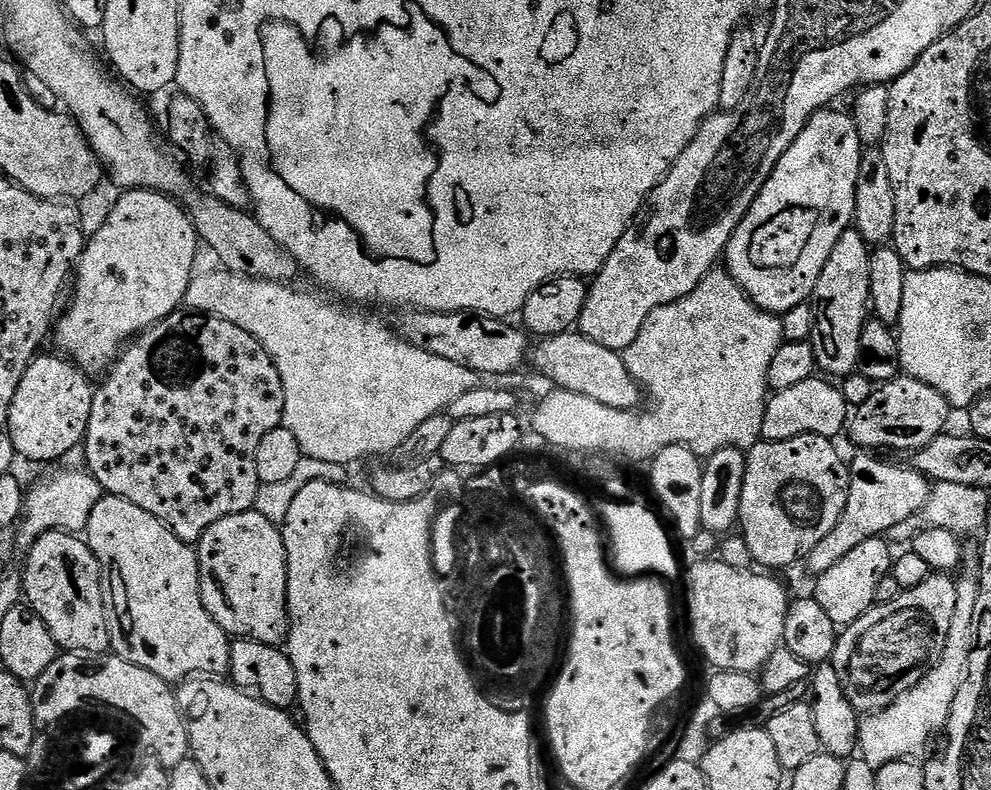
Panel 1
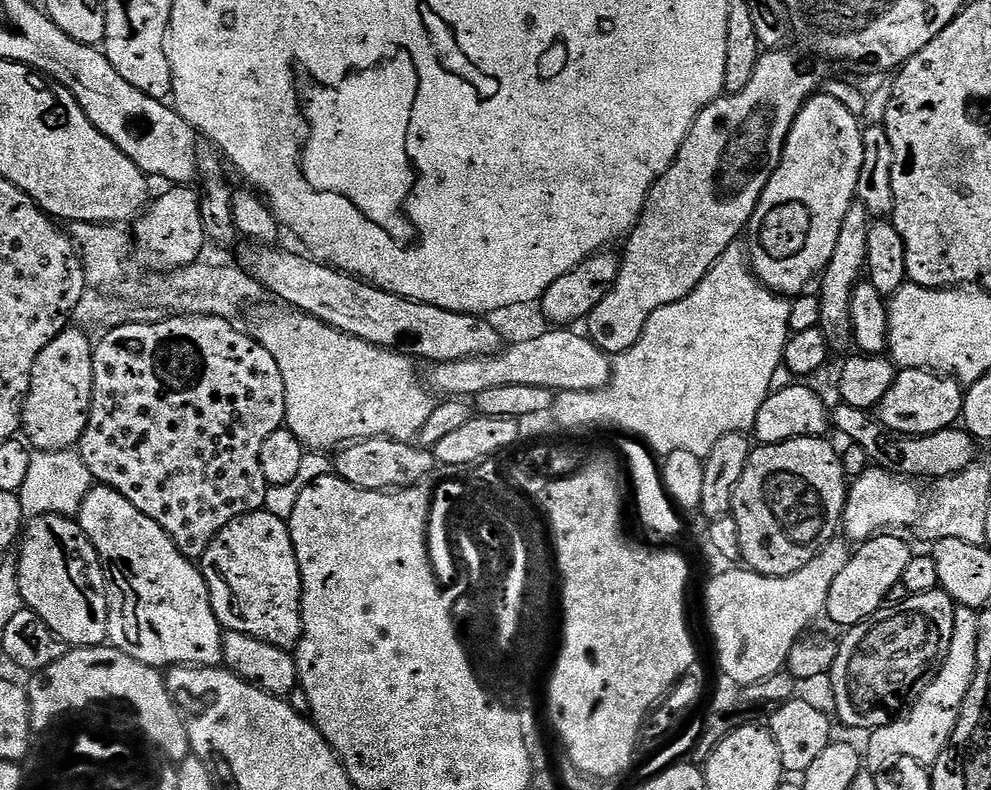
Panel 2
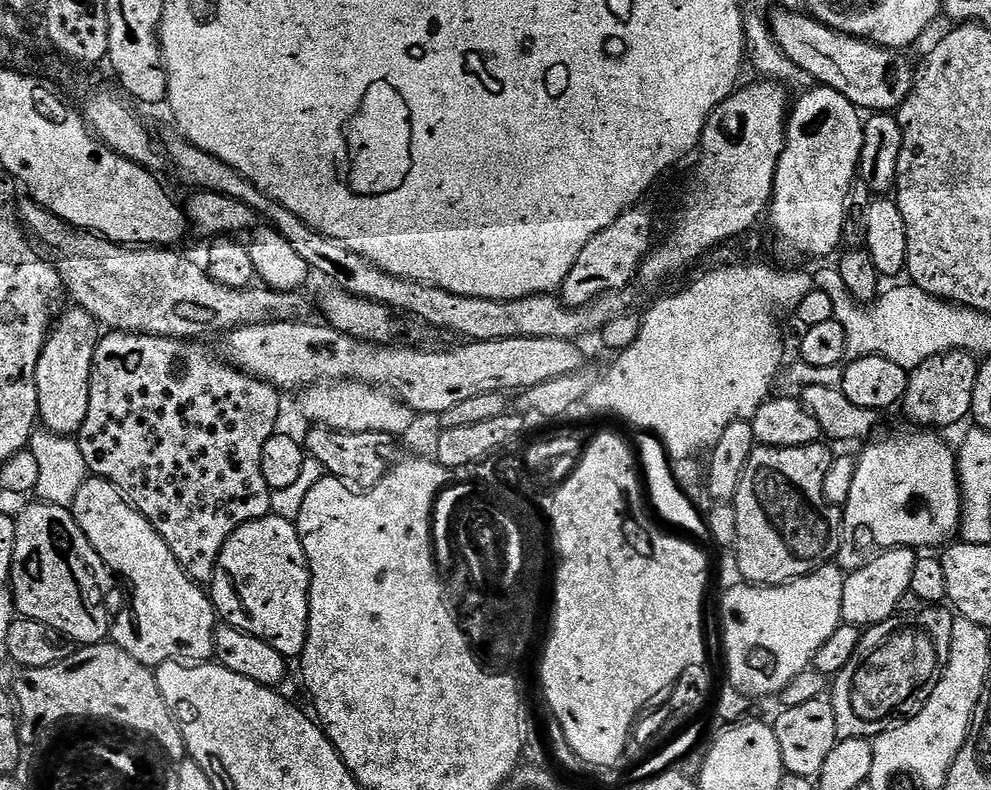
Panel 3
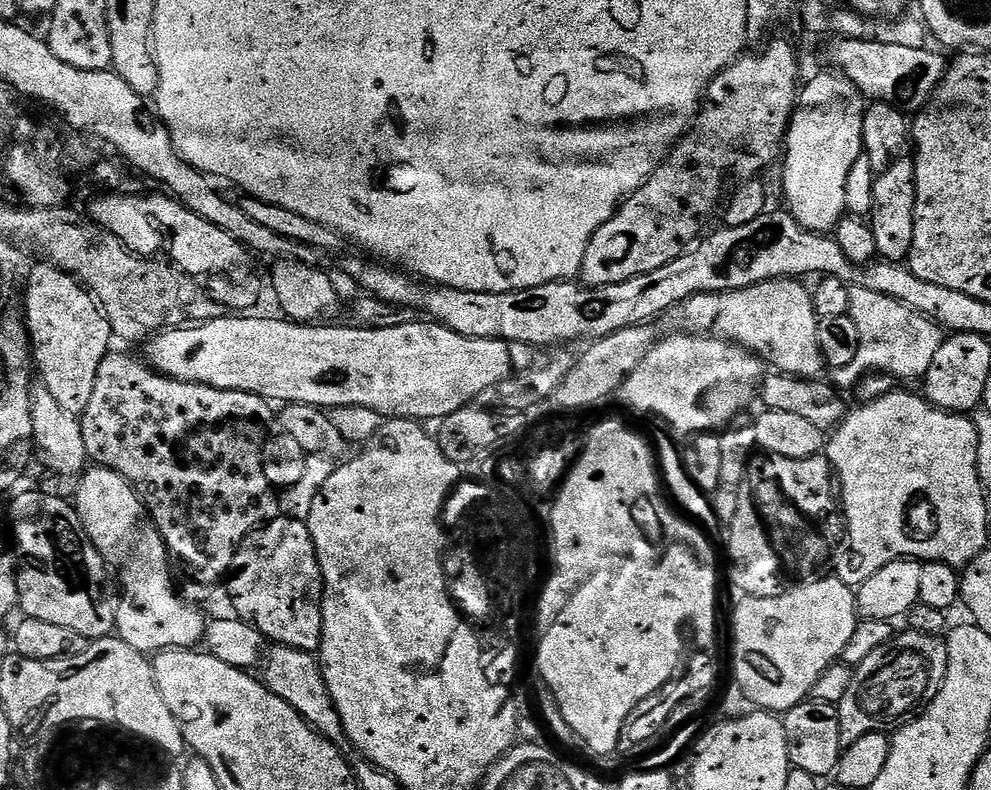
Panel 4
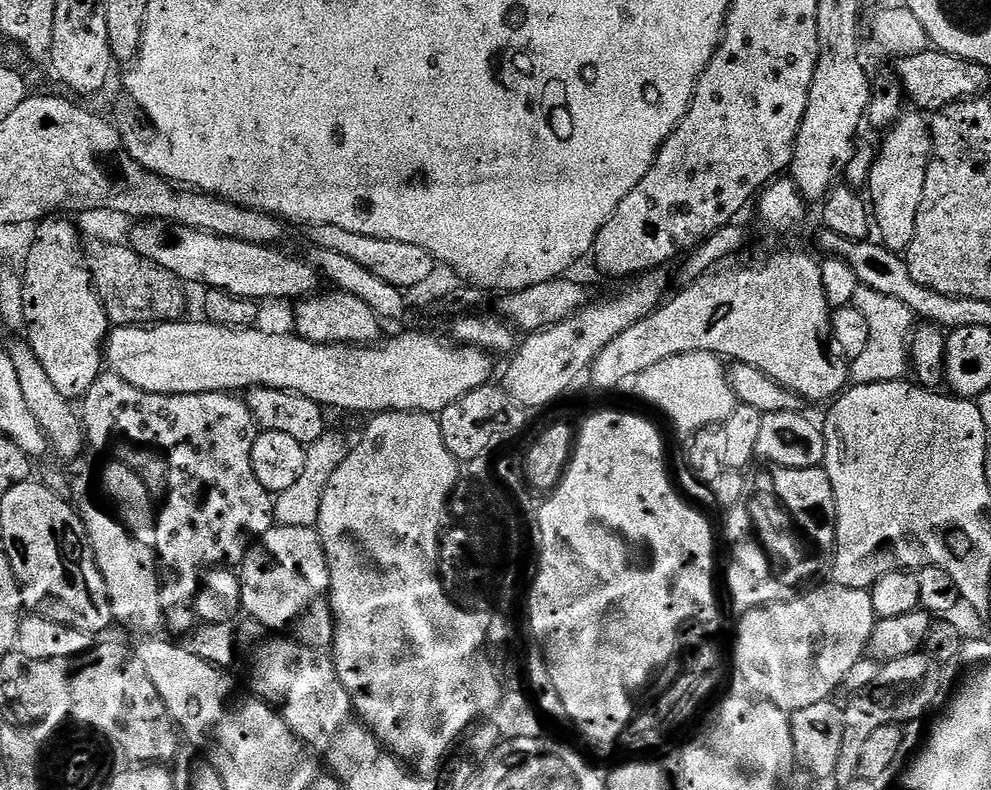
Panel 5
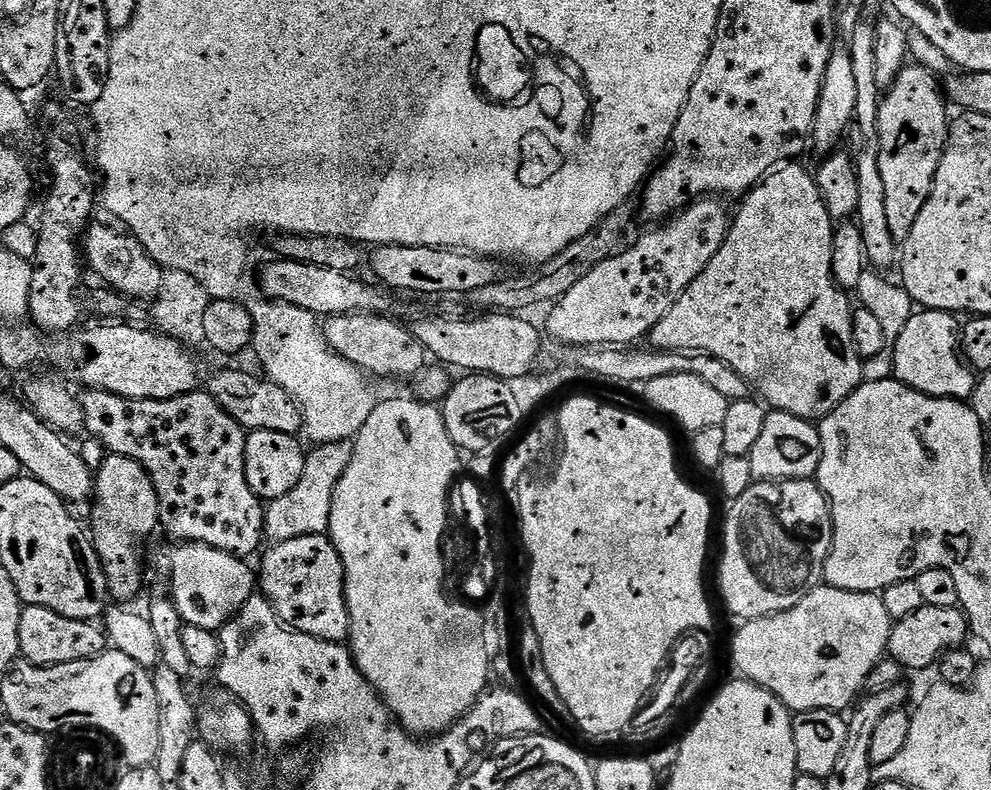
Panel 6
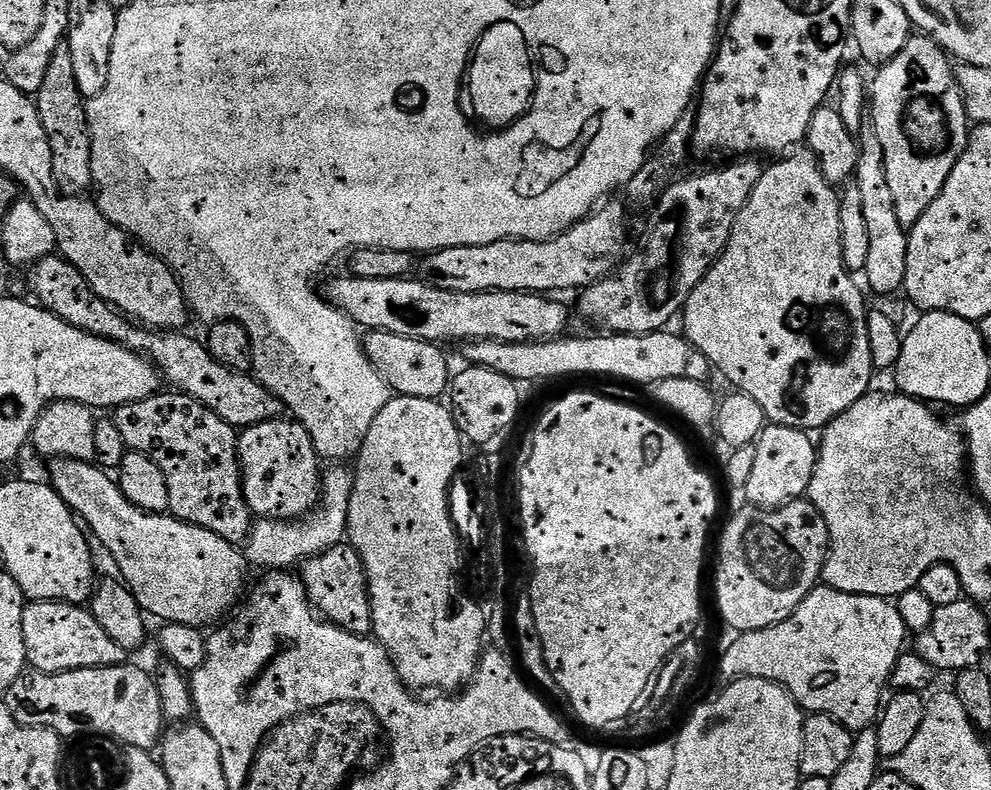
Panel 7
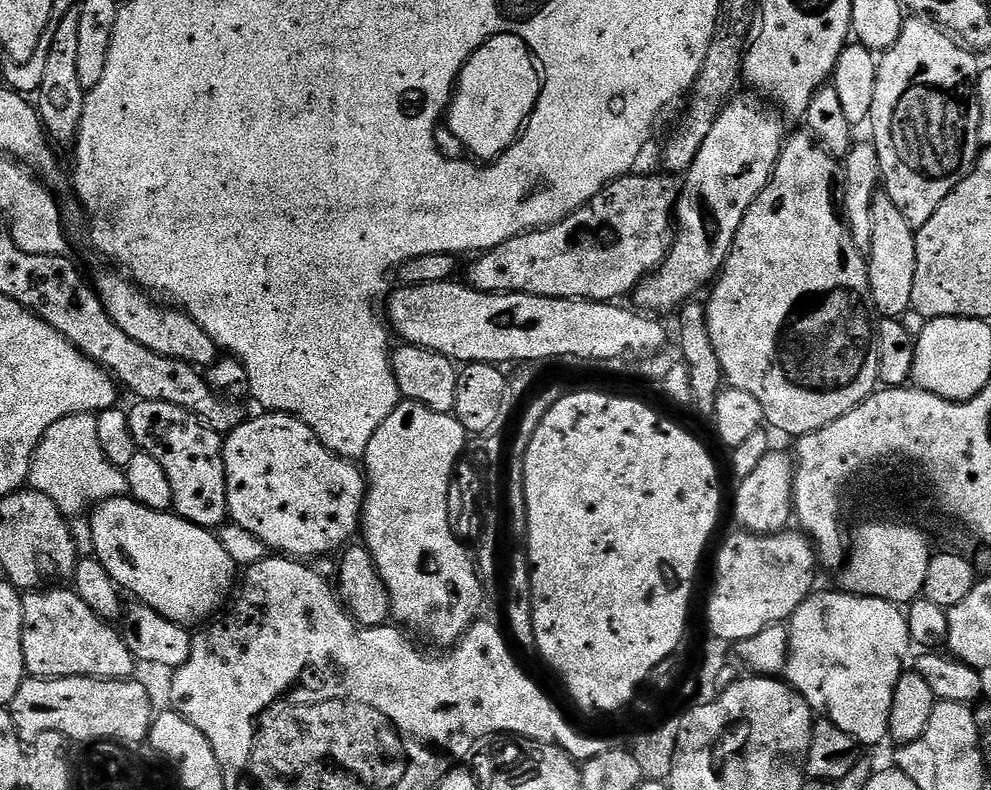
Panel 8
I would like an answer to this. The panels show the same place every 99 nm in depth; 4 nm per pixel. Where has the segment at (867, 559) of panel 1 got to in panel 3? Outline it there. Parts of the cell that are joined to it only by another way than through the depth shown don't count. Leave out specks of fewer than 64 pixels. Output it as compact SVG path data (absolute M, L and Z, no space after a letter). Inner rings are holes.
M889 548L875 556L866 566L847 573L842 590L842 621L863 630L881 624L898 613L902 594L910 591L917 553L911 548Z

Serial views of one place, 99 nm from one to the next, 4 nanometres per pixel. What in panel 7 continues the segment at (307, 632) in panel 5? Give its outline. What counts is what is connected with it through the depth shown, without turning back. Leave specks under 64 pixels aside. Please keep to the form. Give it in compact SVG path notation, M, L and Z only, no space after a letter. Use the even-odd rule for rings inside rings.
M343 543L319 552L299 565L298 579L304 583L308 603L328 623L337 624L355 636L371 633L372 607L368 597L368 579L364 574L364 563L355 548Z

